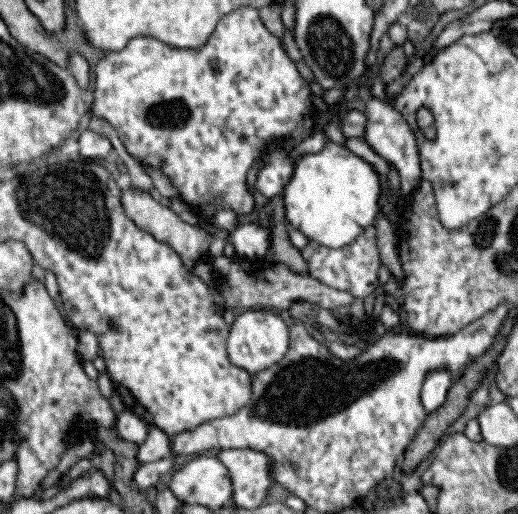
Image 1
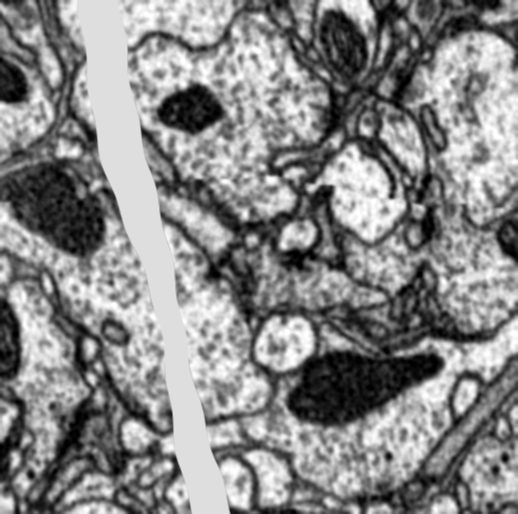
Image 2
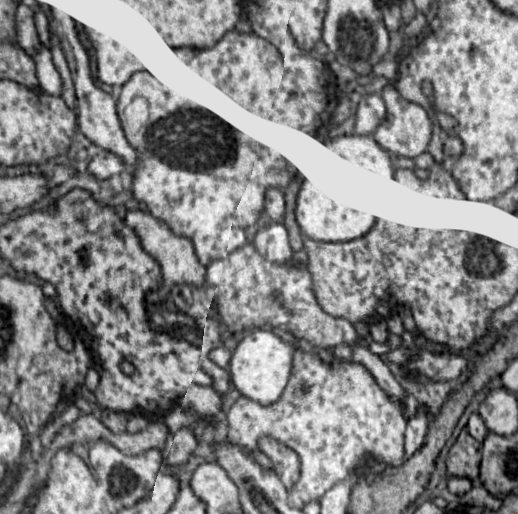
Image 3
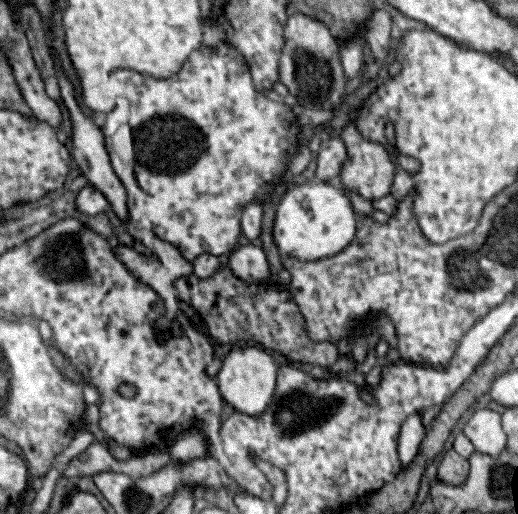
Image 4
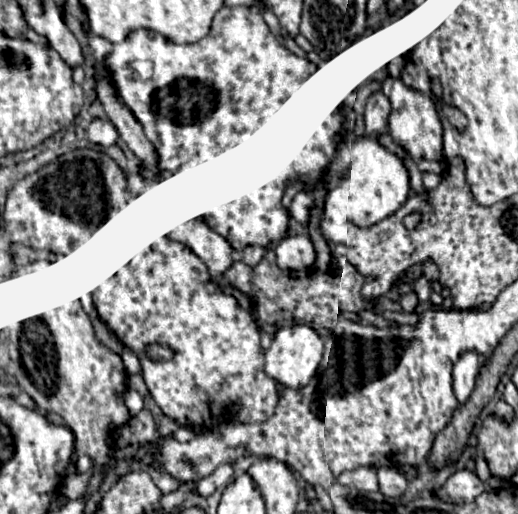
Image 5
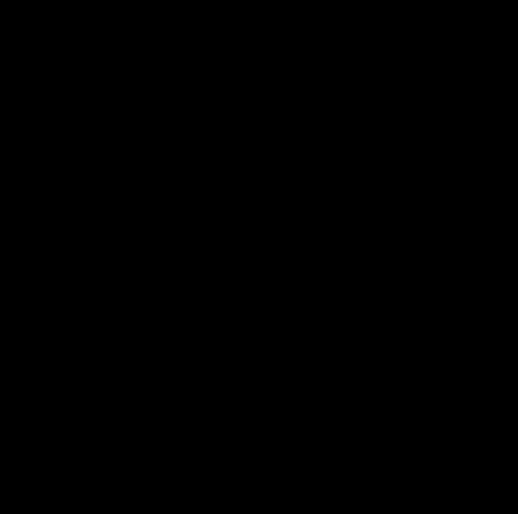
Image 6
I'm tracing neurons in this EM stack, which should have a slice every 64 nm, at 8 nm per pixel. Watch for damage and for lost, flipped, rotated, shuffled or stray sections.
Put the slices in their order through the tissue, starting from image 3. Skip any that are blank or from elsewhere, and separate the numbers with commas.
3, 4, 5, 2, 1

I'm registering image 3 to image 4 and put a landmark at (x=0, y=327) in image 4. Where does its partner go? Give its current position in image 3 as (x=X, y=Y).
(x=4, y=287)

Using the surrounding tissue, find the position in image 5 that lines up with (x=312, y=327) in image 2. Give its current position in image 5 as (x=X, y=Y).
(x=317, y=333)

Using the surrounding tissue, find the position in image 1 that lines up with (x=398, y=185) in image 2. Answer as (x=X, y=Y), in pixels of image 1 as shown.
(x=386, y=190)

